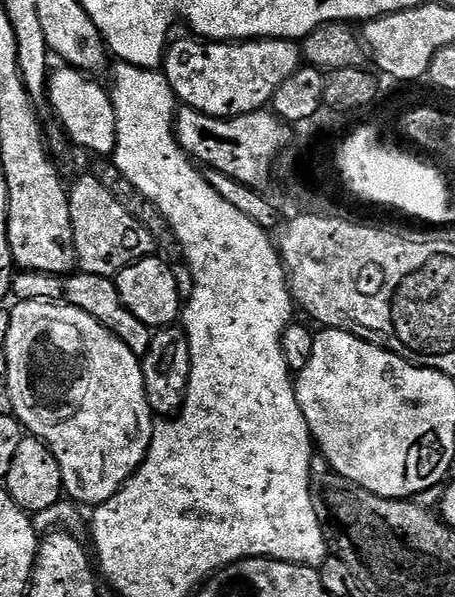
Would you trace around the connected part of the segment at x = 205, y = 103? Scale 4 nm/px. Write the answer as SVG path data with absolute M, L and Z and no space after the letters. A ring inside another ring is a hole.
M268 39L264 45L239 45L239 49L217 47L200 51L185 49L167 49L165 54L165 72L176 98L186 108L196 109L210 117L240 117L246 113L260 112L270 106L273 95L289 75L301 67L301 49L291 39Z

